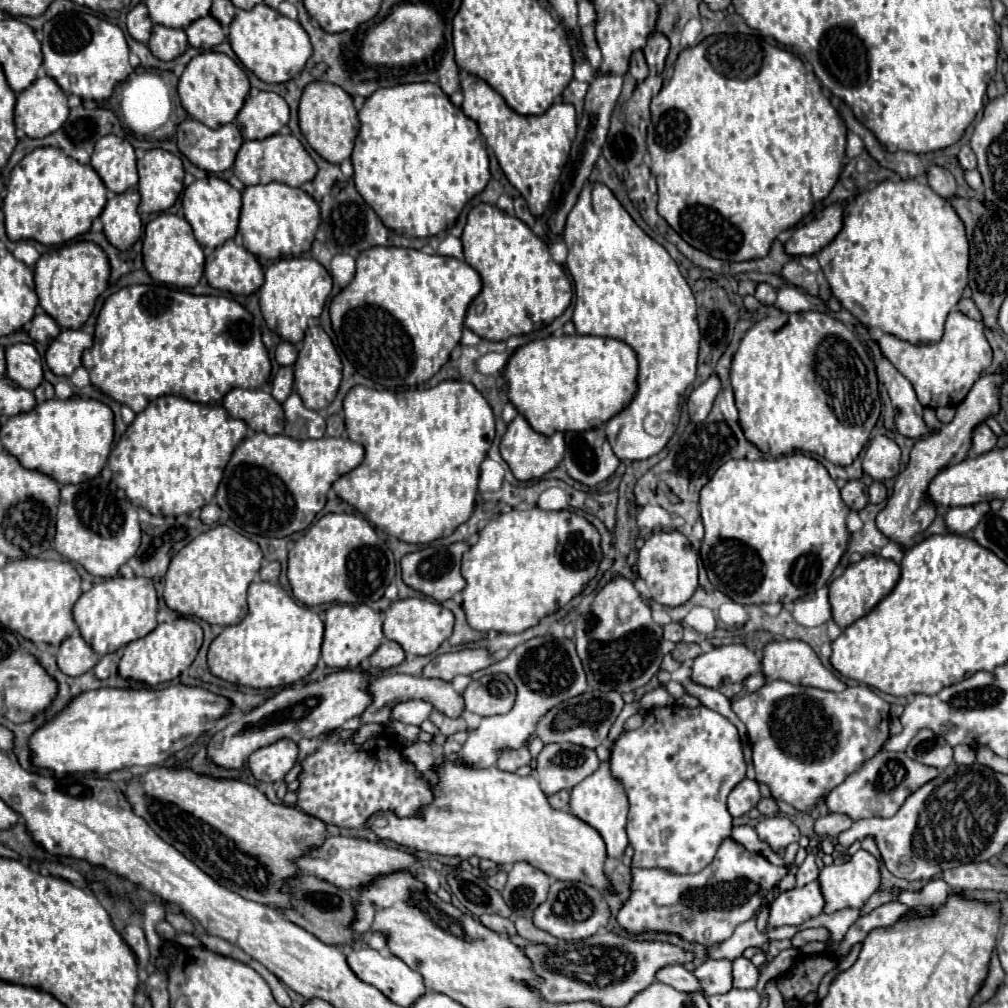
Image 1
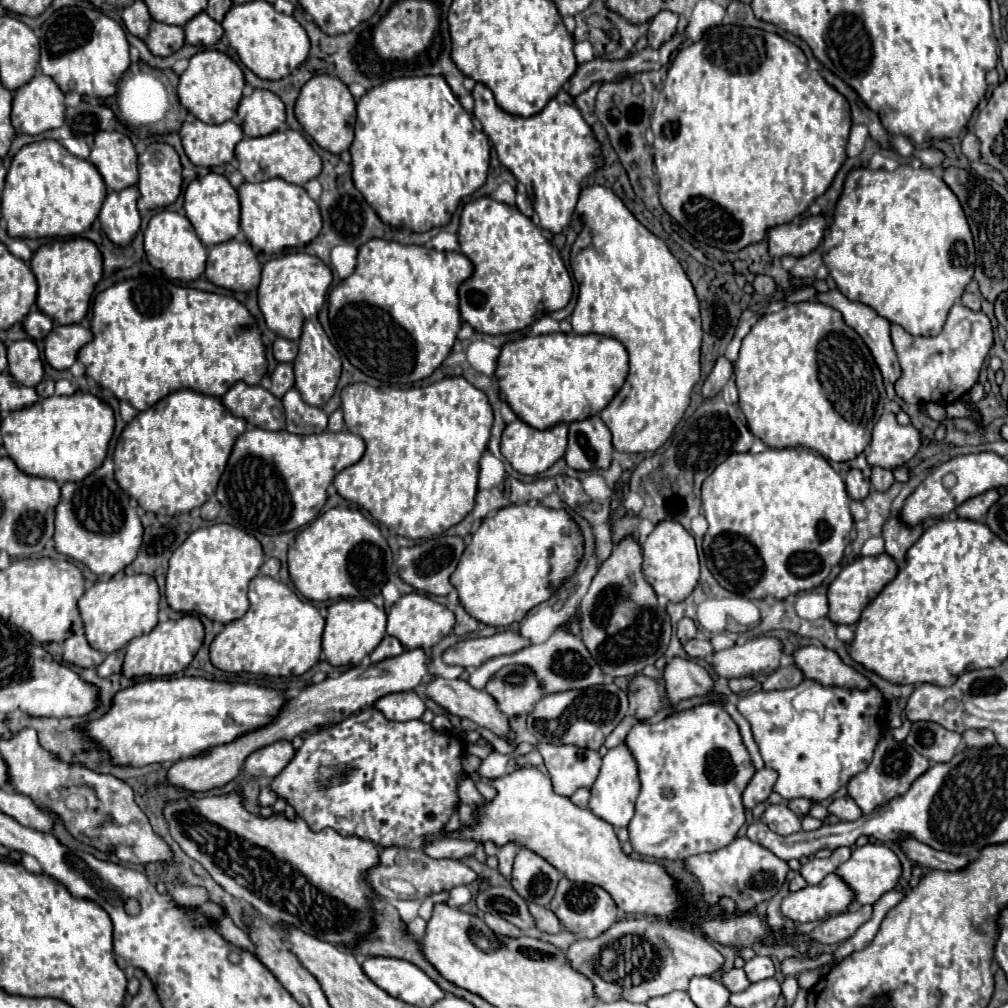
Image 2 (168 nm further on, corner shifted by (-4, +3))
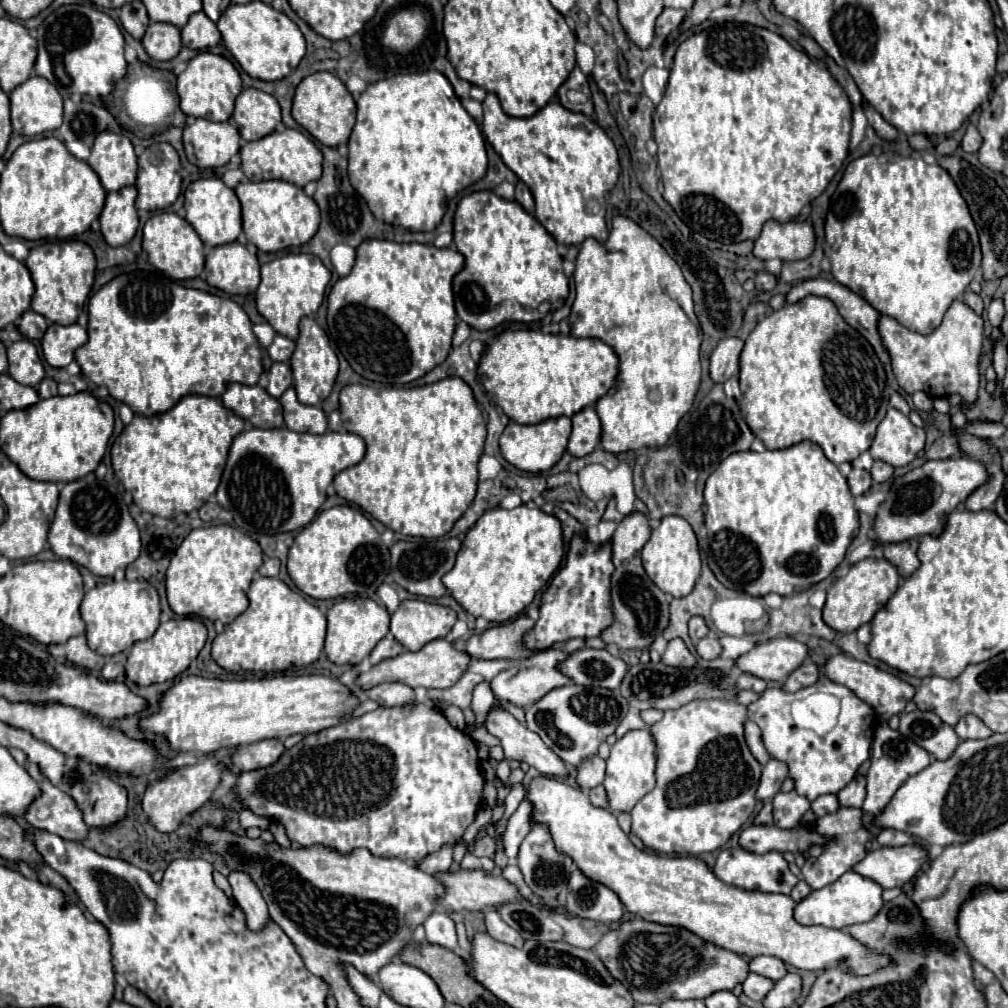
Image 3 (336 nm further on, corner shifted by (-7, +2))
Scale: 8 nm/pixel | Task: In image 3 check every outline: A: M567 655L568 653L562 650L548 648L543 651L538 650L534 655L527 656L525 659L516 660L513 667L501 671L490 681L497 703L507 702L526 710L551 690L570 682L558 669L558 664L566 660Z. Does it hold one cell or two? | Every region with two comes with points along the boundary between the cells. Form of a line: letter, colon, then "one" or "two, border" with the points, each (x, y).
A: one

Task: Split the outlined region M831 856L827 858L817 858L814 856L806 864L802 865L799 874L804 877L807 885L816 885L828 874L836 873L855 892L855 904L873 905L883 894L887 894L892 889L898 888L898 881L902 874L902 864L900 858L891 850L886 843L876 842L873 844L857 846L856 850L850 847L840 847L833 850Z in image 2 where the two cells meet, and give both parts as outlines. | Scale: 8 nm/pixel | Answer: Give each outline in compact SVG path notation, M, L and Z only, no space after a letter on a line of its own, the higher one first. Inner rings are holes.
M868 843L865 846L857 846L856 850L852 851L850 859L838 867L835 873L855 892L856 906L873 905L883 894L898 888L898 881L902 874L902 864L900 858L894 853L886 843Z
M840 847L833 851L831 856L827 858L811 856L808 862L802 865L799 874L804 877L807 885L816 885L824 880L828 874L835 873L838 867L843 862L848 861L850 855L852 855L852 849L850 847Z

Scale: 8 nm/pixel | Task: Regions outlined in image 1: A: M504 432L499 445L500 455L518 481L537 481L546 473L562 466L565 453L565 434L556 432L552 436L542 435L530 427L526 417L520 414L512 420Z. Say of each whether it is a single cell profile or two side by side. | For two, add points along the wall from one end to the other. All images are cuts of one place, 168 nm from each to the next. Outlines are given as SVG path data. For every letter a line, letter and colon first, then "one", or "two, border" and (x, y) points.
A: one

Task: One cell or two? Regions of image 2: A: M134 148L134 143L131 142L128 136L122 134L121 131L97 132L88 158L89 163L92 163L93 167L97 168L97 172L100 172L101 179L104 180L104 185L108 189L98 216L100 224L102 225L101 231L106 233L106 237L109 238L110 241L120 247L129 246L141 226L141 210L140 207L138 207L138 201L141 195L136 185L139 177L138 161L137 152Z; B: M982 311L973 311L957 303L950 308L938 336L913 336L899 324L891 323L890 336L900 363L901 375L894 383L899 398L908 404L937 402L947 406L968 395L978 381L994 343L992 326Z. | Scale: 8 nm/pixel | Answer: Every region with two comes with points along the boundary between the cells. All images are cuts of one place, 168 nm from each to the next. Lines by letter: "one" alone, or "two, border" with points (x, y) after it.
A: two, border (135, 185), (121, 189), (108, 191)
B: one

